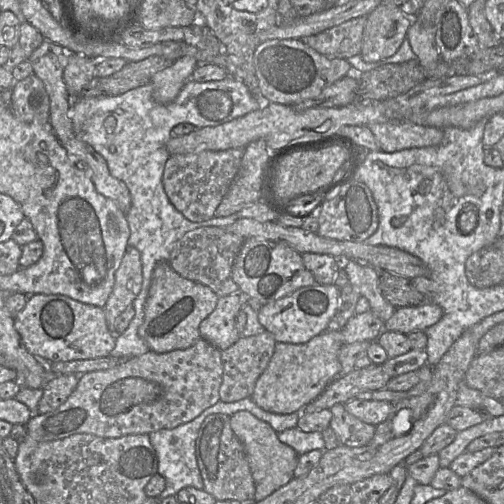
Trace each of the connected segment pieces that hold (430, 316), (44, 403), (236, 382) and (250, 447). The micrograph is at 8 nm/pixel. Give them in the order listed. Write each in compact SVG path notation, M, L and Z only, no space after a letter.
M430 301L418 306L396 309L392 317L384 322L384 331L408 335L413 331L425 331L443 316L442 308Z
M76 374L52 375L43 387L38 403L38 413L44 414L62 405L77 387L79 376Z
M264 331L261 334L240 337L229 348L221 351L223 365L222 382L219 388L219 399L230 403L251 397L256 381L267 367L276 345L274 336Z
M239 411L230 416L230 426L242 442L249 468L255 482L253 502L261 501L294 478L294 470L299 455L290 446L278 439L278 433L266 422L247 411Z

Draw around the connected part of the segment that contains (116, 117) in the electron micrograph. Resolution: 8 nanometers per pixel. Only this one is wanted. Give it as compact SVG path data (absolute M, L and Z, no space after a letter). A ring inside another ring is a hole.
M228 76L224 80L202 83L189 79L177 97L168 104L159 104L154 101L152 86L148 83L116 96L79 98L70 106L68 118L72 121L75 136L79 140L90 144L104 158L111 175L124 182L129 189L131 207L125 214L130 229L128 246L139 251L142 262L141 290L132 304L135 315L124 332L115 334L115 347L110 352L111 357L132 358L150 351L147 343L139 336L138 329L144 319L144 306L154 267L160 261L169 262L170 253L176 242L189 231L203 227L227 227L239 219L237 213L235 213L227 217L213 217L202 222L192 222L173 206L162 183L165 163L170 156L166 149L166 143L171 138L171 130L180 123L190 123L196 128L217 126L257 110L262 105L263 100L259 96L254 96L240 79Z

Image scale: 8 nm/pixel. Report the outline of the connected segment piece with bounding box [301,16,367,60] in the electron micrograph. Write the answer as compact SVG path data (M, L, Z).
M367 16L348 20L315 35L301 38L303 43L328 58L347 60L360 55Z

